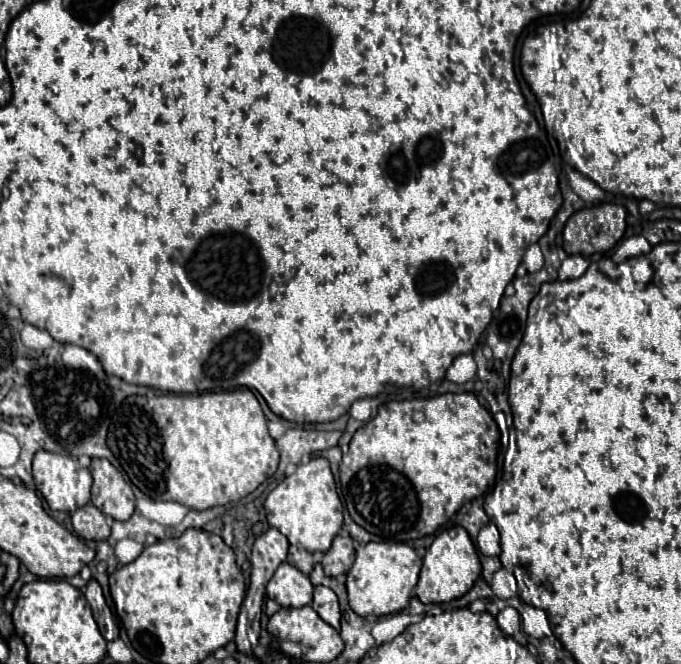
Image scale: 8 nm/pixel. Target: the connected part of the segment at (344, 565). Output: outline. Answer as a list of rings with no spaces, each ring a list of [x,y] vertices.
[[[340,533],[334,539],[332,547],[324,553],[324,559],[322,559],[324,573],[328,577],[344,575],[344,573],[348,573],[352,563],[354,563],[354,541],[352,541],[350,535]]]

